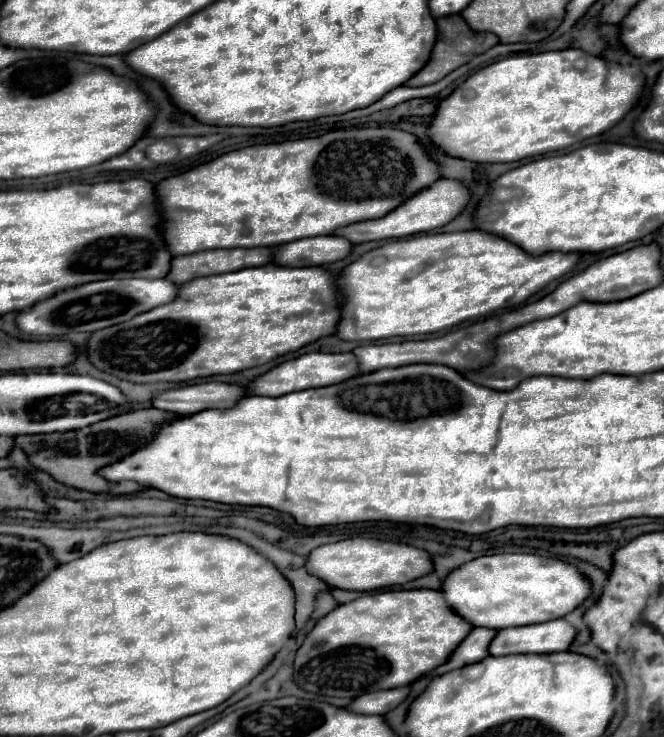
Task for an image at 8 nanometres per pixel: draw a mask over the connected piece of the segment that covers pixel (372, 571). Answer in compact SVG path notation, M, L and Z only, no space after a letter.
M354 537L312 549L306 557L306 571L318 577L320 581L324 581L332 589L372 591L372 589L402 585L418 577L424 577L432 571L432 561L426 551L416 549L412 545Z

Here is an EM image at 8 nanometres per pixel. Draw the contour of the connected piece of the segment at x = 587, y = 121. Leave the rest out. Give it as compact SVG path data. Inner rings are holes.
M580 49L510 55L470 75L438 103L430 141L446 155L474 163L512 163L566 149L614 127L638 101L644 79Z

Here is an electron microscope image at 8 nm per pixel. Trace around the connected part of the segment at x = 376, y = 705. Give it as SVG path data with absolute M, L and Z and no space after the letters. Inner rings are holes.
M406 687L398 689L388 689L388 691L374 691L374 693L364 693L346 705L348 711L360 713L360 715L386 715L392 711L396 705L400 705L408 695Z

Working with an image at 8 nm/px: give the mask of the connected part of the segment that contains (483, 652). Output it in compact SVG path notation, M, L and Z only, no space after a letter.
M474 627L466 635L464 643L460 643L460 647L456 647L456 651L450 655L448 663L440 665L436 671L430 671L424 677L438 677L438 675L444 675L448 671L454 671L454 669L460 669L464 665L472 665L472 663L478 663L478 661L486 659L488 657L488 645L490 645L494 635L496 635L494 629Z

